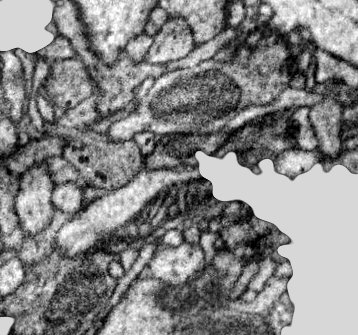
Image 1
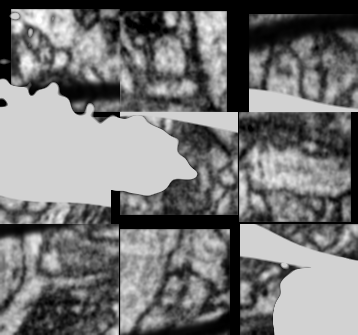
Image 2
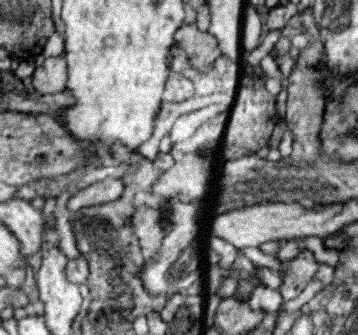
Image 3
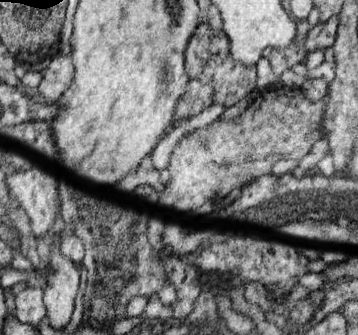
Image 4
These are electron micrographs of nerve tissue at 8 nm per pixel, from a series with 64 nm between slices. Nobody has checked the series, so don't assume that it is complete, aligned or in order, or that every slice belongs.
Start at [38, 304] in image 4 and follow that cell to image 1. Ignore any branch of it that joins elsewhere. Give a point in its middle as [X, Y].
[9, 278]

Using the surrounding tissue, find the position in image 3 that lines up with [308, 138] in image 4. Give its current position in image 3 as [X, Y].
[270, 126]

